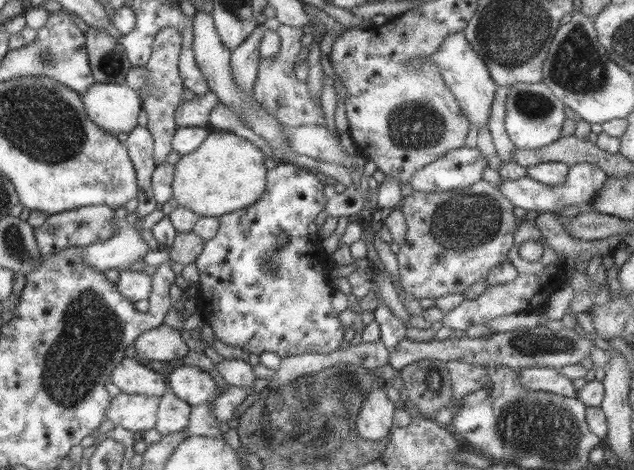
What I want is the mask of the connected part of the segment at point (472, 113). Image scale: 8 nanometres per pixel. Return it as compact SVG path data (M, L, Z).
M463 30L445 36L443 42L439 44L439 48L430 55L430 58L432 63L436 64L444 84L447 85L451 94L455 96L455 100L459 102L460 111L465 114L469 124L475 126L477 130L483 128L489 118L489 108L491 108L497 85L492 82L481 58L477 56L475 50L465 40Z

